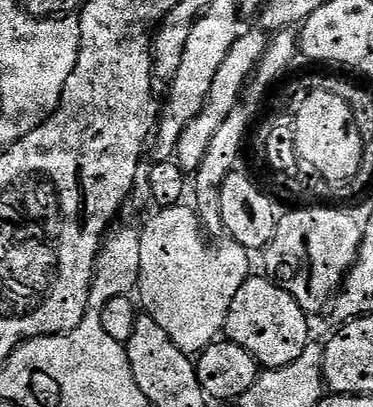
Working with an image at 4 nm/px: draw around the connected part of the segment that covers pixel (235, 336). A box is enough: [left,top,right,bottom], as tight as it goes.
[222,276,310,370]

